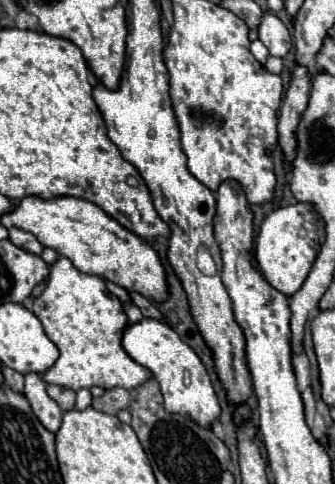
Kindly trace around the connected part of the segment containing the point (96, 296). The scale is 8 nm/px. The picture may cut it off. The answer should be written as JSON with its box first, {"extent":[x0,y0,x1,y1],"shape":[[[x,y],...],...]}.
{"extent":[33,257,151,391],"shape":[[[59,257],[51,265],[45,291],[33,299],[33,313],[43,323],[47,337],[59,349],[59,357],[53,367],[41,375],[45,383],[55,383],[73,391],[83,387],[89,389],[93,385],[103,389],[135,389],[151,377],[151,373],[135,363],[121,347],[121,333],[127,325],[121,301],[107,291],[101,277],[77,271],[67,257]]]}

